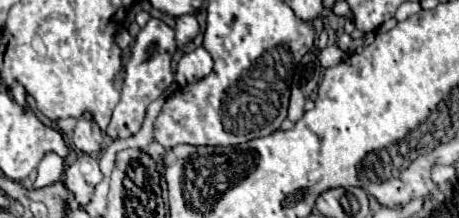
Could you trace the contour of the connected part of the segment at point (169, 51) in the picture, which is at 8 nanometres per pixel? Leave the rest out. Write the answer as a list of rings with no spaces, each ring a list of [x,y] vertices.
[[[151,18],[141,32],[137,34],[137,38],[131,44],[131,56],[129,62],[125,66],[125,80],[123,80],[123,90],[121,90],[121,100],[113,110],[113,118],[107,126],[107,134],[115,140],[115,138],[127,138],[133,136],[145,118],[145,110],[147,106],[157,100],[173,82],[173,70],[171,70],[171,60],[175,54],[177,46],[175,46],[175,32],[161,20]]]

